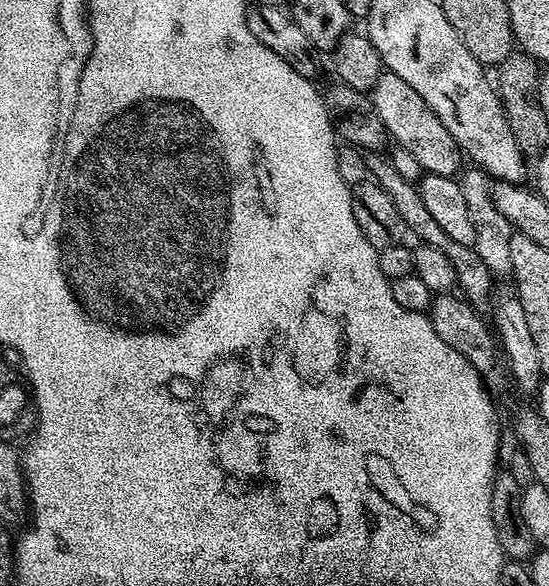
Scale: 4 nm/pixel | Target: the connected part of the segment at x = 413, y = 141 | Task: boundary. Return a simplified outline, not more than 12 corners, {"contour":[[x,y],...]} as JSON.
{"contour":[[383,71],[372,99],[387,137],[423,173],[459,175],[464,153],[428,102]]}

